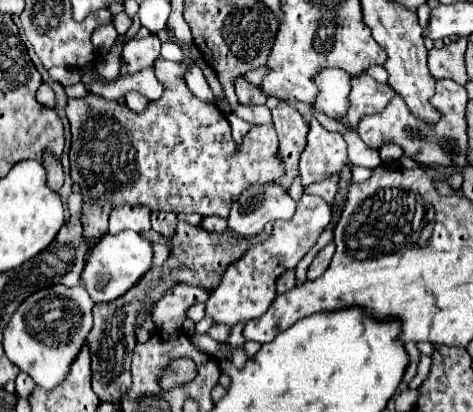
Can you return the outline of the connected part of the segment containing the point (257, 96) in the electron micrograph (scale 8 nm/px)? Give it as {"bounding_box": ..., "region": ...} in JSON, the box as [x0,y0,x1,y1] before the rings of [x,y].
{"bounding_box":[235,76,267,104],"region":[[[243,76],[235,78],[235,90],[241,104],[265,104],[267,98],[261,94],[261,86],[253,86],[251,82],[245,82]]]}

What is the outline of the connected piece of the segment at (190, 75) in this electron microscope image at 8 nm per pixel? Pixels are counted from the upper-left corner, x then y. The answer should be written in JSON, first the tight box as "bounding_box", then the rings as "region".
{"bounding_box":[184,64,215,102],"region":[[[195,64],[188,66],[184,78],[191,92],[199,99],[206,102],[213,102],[215,100],[215,96],[206,81],[202,70]]]}

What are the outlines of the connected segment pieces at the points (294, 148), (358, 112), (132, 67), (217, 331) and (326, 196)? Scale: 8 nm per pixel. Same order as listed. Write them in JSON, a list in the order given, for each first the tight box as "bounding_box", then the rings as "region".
[{"bounding_box":[271,102,307,188],"region":[[[281,102],[277,108],[271,110],[273,112],[273,124],[279,136],[279,152],[285,158],[285,174],[277,180],[279,184],[283,184],[285,188],[289,188],[291,180],[297,174],[297,162],[299,162],[299,154],[305,148],[305,136],[307,136],[307,122],[305,118],[287,102]]]},{"bounding_box":[345,74,395,130],"region":[[[367,74],[353,76],[351,78],[351,94],[349,94],[351,106],[349,106],[349,112],[345,116],[345,124],[351,130],[355,130],[361,116],[381,112],[393,94],[395,92],[387,84],[379,84]]]},{"bounding_box":[119,34,161,78],"region":[[[151,34],[147,38],[129,40],[121,54],[119,76],[125,78],[125,76],[137,74],[141,70],[153,68],[153,62],[159,56],[159,52],[161,52],[161,40],[155,34]]]},{"bounding_box":[208,323,231,343],"region":[[[214,323],[213,326],[209,329],[208,335],[218,343],[227,342],[230,329],[231,328],[227,325]]]},{"bounding_box":[305,174,337,204],"region":[[[331,174],[329,178],[325,178],[321,182],[313,182],[313,186],[305,186],[305,194],[321,196],[325,202],[331,204],[337,194],[337,174]]]}]

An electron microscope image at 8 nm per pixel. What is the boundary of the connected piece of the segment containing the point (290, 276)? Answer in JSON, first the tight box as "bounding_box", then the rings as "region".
{"bounding_box":[277,270,295,294],"region":[[[285,270],[281,278],[277,278],[277,294],[289,292],[295,286],[295,270]]]}

